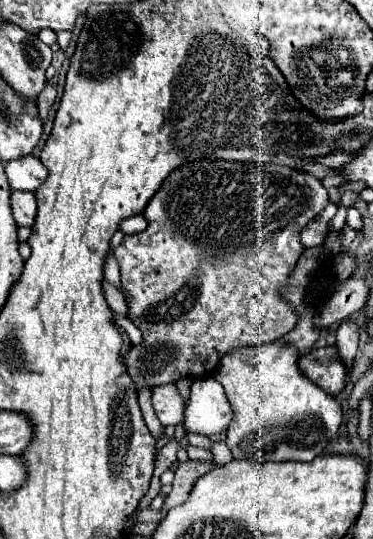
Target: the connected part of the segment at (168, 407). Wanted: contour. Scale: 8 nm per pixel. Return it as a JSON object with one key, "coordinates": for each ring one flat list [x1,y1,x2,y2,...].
{"coordinates":[[174,383,160,385,152,391,152,405,164,427,166,425,176,427,184,419,184,399]]}

